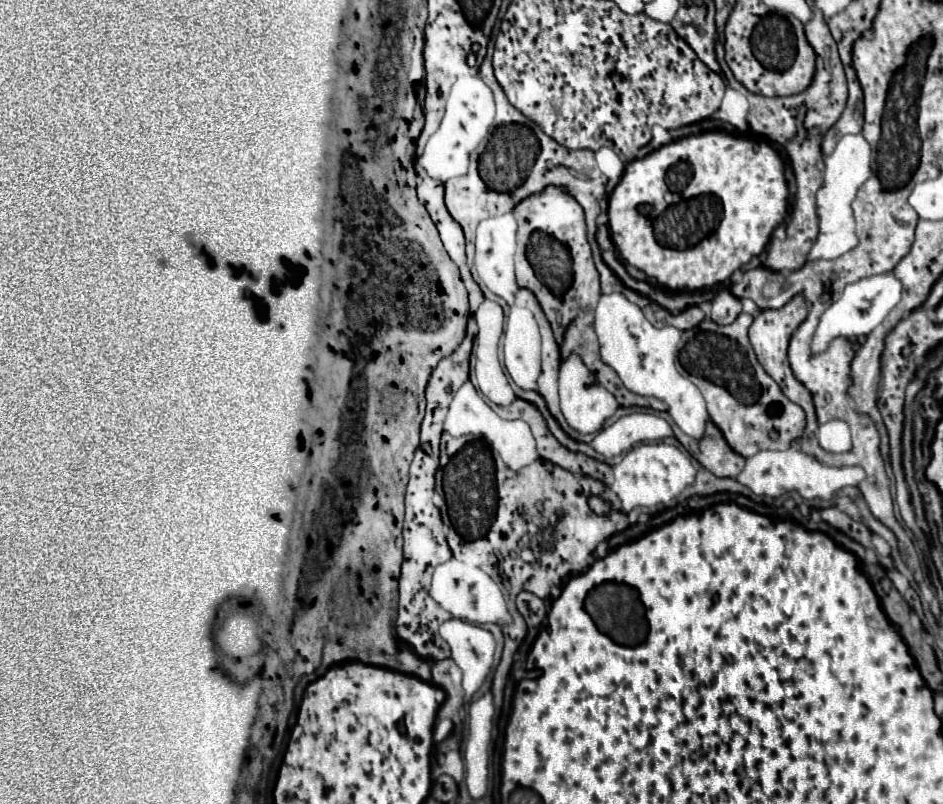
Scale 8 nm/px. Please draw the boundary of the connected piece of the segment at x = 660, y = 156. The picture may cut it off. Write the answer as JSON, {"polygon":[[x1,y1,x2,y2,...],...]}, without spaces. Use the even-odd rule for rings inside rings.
{"polygon":[[726,131,704,133,704,135,694,135,694,137,684,137,680,141,672,141,668,145,662,145,660,149,652,151,650,155,646,155,642,159,630,161,626,165,626,171,624,171,620,183,614,187,614,191,612,191,610,199,608,199,608,219,610,219,608,225,612,229,612,243,616,245,618,255,628,265,634,265,636,269,640,269,642,273,646,273,648,279,654,279,656,283,660,283,662,287,666,287,672,293,678,293,678,291,696,293,696,291,700,291,704,287,712,287,716,283,724,283,726,279,730,279,730,275,734,271,738,271,752,257,758,257,764,251,764,247,766,247,772,231,786,217,786,209,788,209,786,197,788,197,788,187,786,187,786,179,784,179,784,163,780,159,780,155,772,149,770,143,762,141,758,145,758,149,754,149,754,141,742,139,742,137,734,137,734,135,730,135]]}

